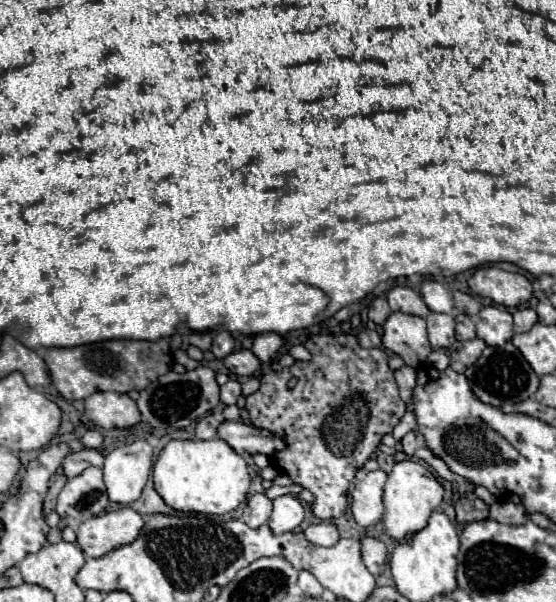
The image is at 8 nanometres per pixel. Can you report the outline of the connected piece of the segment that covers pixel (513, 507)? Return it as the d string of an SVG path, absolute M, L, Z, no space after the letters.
M497 502L493 504L493 508L489 510L489 518L503 522L503 524L523 524L529 516L525 512L525 508L517 506L517 504L505 504L505 502Z

